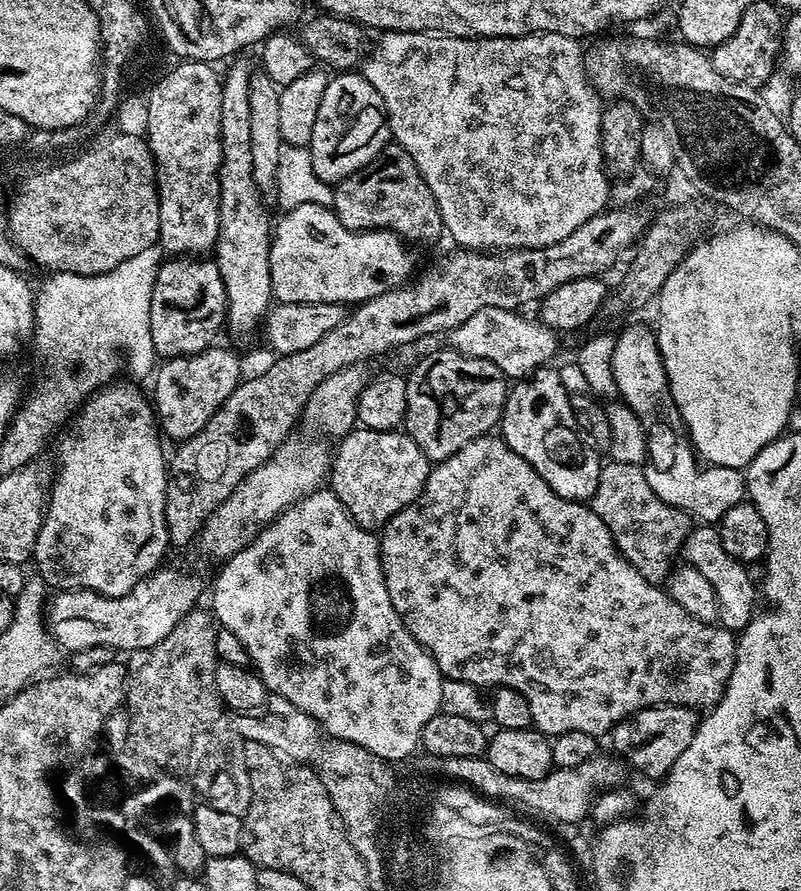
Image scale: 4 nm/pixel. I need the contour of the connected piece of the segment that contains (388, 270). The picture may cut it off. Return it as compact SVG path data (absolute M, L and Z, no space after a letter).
M303 204L287 209L283 215L280 221L275 221L270 246L272 295L279 303L347 305L348 300L372 300L391 288L409 283L413 275L412 256L394 233L383 230L351 232L338 222L331 207L322 205Z

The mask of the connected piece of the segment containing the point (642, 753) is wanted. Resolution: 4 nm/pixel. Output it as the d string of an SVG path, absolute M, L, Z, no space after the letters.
M659 704L657 708L644 708L612 729L610 744L626 742L618 744L615 755L623 758L631 767L633 764L633 769L639 773L643 768L648 770L652 766L668 764L668 760L678 762L682 750L686 750L690 738L694 738L701 719L701 713L697 709L687 708L681 704Z

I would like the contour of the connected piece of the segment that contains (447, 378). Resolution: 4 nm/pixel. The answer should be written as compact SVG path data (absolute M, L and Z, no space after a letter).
M455 350L448 352L432 352L424 356L416 364L412 373L407 373L408 389L406 390L406 414L404 415L403 431L410 439L418 442L429 461L439 462L458 454L462 446L466 446L474 438L487 436L500 423L504 415L504 403L508 400L510 391L509 381L504 372L494 366L494 362L463 356Z

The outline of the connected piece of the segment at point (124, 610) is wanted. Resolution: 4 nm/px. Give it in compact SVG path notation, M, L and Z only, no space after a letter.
M161 566L138 581L124 596L104 596L101 592L60 590L51 597L46 608L46 623L52 639L69 652L90 646L106 646L124 654L162 642L187 612L197 607L200 580L176 568Z

